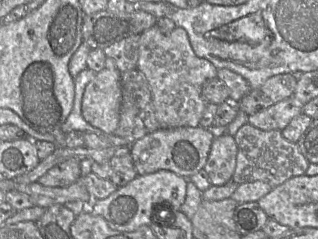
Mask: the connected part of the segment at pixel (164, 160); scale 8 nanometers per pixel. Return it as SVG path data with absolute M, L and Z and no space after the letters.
M200 125L171 129L159 128L132 142L130 144L130 154L138 175L168 170L189 179L192 175L204 169L213 139L214 135Z

